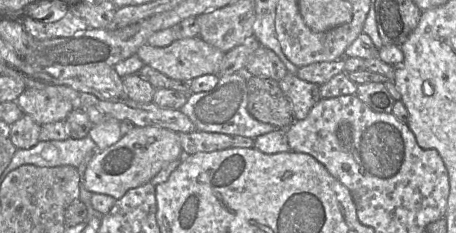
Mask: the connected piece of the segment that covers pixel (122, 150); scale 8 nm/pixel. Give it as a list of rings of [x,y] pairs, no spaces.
[[[135,126],[115,144],[96,150],[82,177],[82,185],[92,194],[106,194],[118,200],[128,190],[150,182],[163,167],[183,156],[177,132],[162,127]]]

